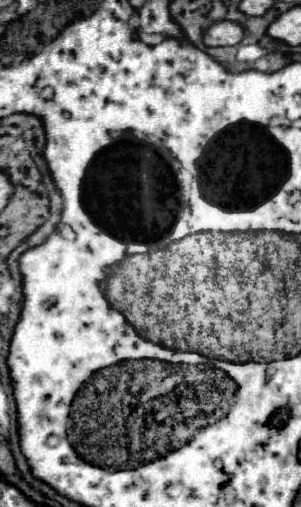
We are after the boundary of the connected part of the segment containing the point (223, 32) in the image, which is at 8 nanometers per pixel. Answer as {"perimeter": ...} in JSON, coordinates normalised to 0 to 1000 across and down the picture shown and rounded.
{"perimeter":[[[767,39],[714,43],[681,63],[688,91],[787,91],[807,75],[814,75],[814,55],[794,43],[767,43]]]}

